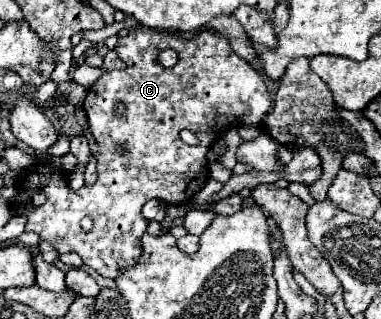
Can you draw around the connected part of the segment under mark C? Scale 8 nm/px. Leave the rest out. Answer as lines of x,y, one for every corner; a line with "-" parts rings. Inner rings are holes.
138,25
128,31
126,37
118,39
118,45
114,49
118,57
124,61
124,69
108,71
102,75
90,89
84,99
84,111
88,117
88,123
92,127
92,135
100,145
98,155
98,179
92,187
82,187
78,191
70,191
68,179
64,179
64,173
48,163
32,163
30,167
22,169
20,173
20,195
16,201
16,213
22,213
28,217
26,231
34,231
40,235
42,241
48,241
60,255
64,253
78,253
84,261
84,265
96,269
100,275
114,279
118,269
128,267
136,263
140,255
140,237
146,231
146,219
140,213
142,205
148,199
158,199
164,203
188,203
194,191
198,187
204,187
208,181
208,169
206,169
206,153
210,145
220,141
230,127
246,125
262,125
262,119
266,117
272,95
268,91
266,79
244,59
240,59
232,47
226,35
212,31
212,29
200,29
194,39
184,39
178,33
172,31
158,31
144,25
-
164,49
178,51
178,63
172,69
166,69
158,61
158,53
-
122,101
126,105
126,115
116,117
114,105
-
190,129
200,145
186,145
180,139
180,131
-
116,145
124,145
126,153
118,159
-
42,187
46,191
46,203
42,207
30,205
30,195
34,189
-
84,217
92,217
94,225
86,233
80,227
80,221

